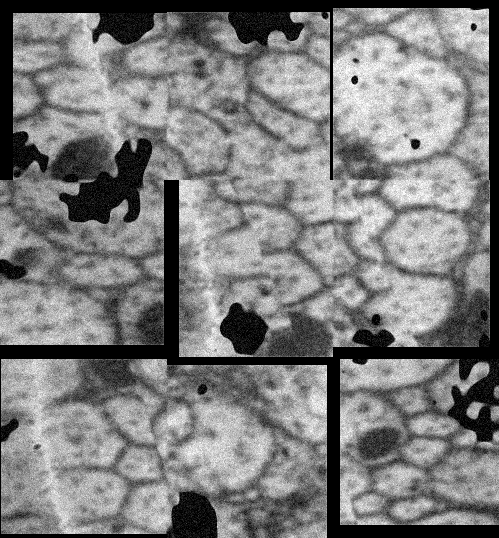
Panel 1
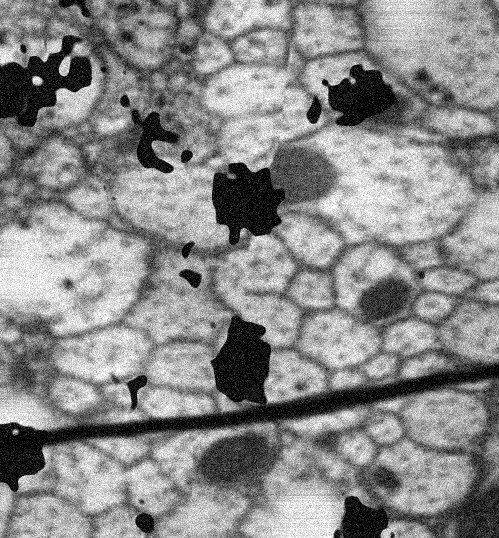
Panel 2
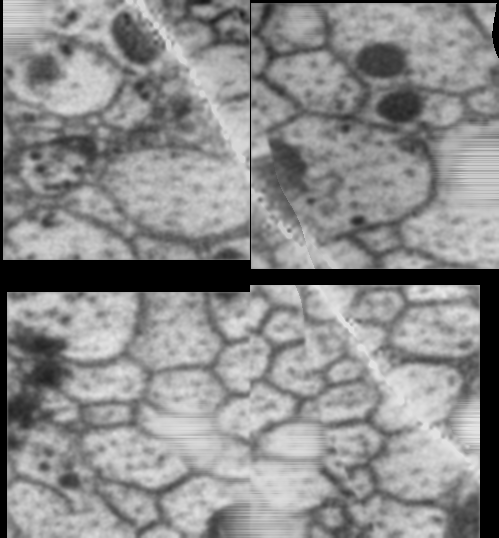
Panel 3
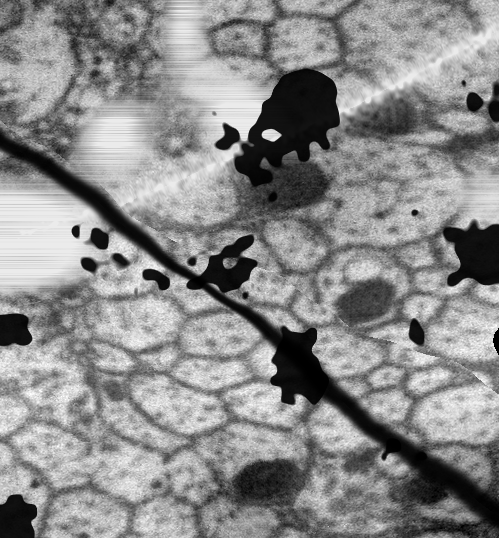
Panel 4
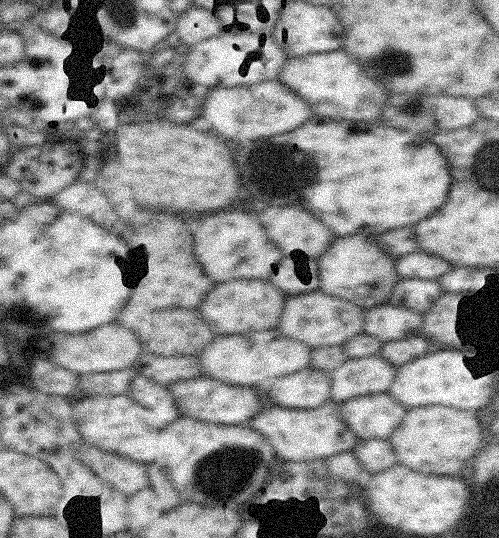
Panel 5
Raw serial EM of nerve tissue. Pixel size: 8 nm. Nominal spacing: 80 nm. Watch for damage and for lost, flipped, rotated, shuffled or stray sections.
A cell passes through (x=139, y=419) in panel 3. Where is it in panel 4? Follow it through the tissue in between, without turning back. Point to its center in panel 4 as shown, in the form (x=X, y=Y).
(x=210, y=377)

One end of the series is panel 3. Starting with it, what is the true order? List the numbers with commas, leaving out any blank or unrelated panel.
3, 5, 1, 2, 4

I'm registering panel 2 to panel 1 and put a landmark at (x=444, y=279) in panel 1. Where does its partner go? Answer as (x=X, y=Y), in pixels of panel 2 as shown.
(x=460, y=457)

